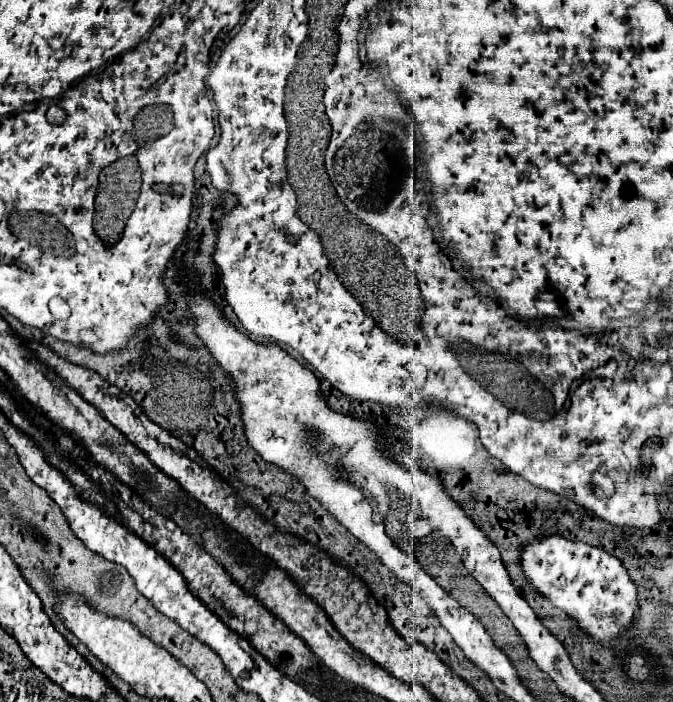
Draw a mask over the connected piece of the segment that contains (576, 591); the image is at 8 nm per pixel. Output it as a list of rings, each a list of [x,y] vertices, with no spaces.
[[[549,536],[531,542],[521,552],[523,572],[529,582],[557,608],[571,614],[577,626],[595,640],[615,642],[623,626],[631,622],[637,608],[637,588],[631,582],[621,560],[583,542],[569,542],[561,536]]]

